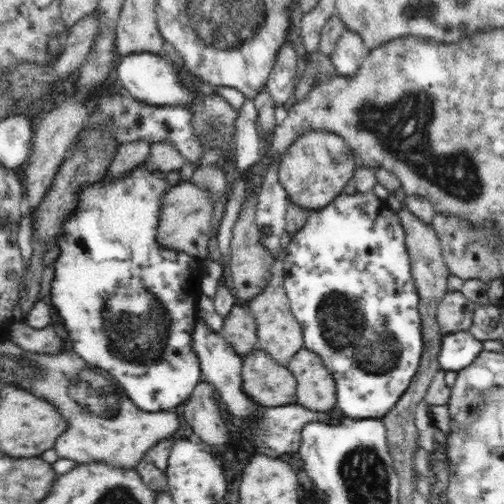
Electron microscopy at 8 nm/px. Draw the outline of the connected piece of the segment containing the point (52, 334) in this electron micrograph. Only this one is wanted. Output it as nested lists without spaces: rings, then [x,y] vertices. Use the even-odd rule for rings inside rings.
[[[14,320],[10,328],[10,338],[30,352],[56,354],[62,350],[62,340],[52,326],[40,329],[31,328],[27,321]]]

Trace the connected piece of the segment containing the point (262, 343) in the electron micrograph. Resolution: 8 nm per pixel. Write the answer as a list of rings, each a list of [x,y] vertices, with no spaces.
[[[276,260],[270,268],[270,272],[271,279],[268,281],[267,287],[263,288],[263,291],[258,293],[246,307],[257,324],[258,342],[256,348],[266,351],[275,361],[286,367],[291,361],[291,357],[305,348],[303,331],[291,311],[289,298],[283,287],[283,280],[285,279],[283,264]]]

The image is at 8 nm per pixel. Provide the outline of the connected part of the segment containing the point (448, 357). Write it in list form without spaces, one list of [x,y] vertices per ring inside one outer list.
[[[469,331],[446,333],[441,340],[438,360],[443,371],[458,372],[472,364],[484,351],[482,340],[478,340]]]

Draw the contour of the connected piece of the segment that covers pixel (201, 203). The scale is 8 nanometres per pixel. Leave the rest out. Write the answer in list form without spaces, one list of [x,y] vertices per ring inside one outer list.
[[[190,181],[174,185],[164,194],[159,209],[159,225],[156,239],[160,246],[172,251],[185,252],[201,260],[208,254],[209,233],[214,212],[214,197],[210,191],[202,189]]]

